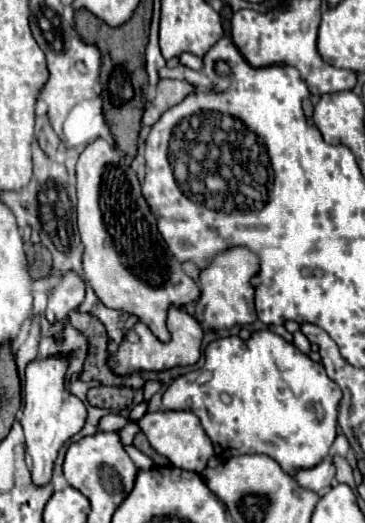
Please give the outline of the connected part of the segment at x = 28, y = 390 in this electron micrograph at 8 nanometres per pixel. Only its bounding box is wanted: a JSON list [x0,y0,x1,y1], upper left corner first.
[20,357,86,485]

